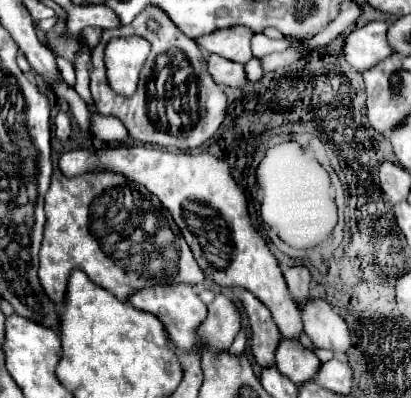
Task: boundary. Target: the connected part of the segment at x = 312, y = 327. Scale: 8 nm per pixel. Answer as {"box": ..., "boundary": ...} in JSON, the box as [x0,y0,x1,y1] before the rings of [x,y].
{"box":[300,299,350,355],"boundary":[[[308,299],[300,305],[304,333],[320,349],[330,349],[336,355],[344,355],[350,349],[350,333],[346,321],[324,299]]]}

